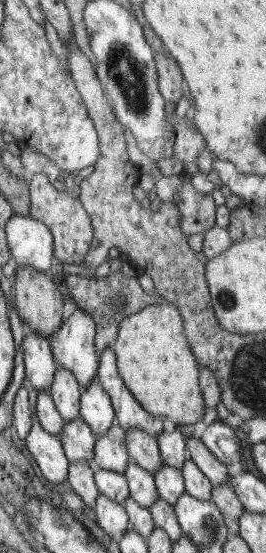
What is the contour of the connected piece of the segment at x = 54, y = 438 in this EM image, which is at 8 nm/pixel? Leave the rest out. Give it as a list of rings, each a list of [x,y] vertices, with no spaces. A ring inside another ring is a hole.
[[[27,381],[26,386],[29,389],[29,404],[33,417],[31,429],[24,439],[25,443],[31,455],[36,459],[39,471],[55,485],[63,483],[65,479],[68,479],[70,461],[62,448],[60,436],[46,432],[41,427],[39,419],[35,417],[35,405],[39,391]]]

